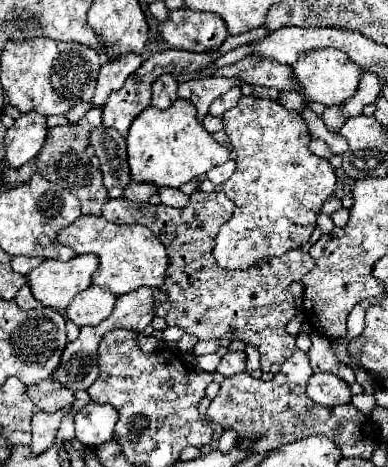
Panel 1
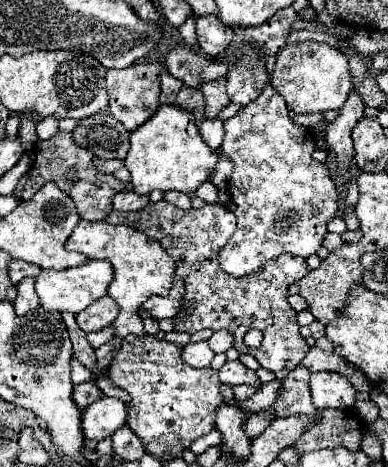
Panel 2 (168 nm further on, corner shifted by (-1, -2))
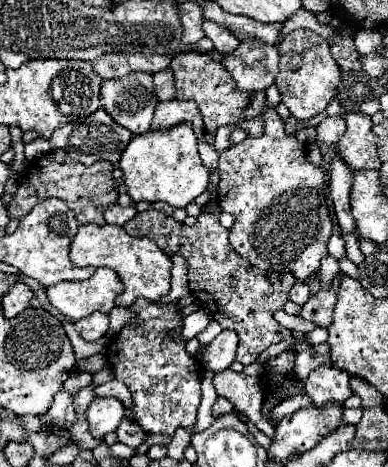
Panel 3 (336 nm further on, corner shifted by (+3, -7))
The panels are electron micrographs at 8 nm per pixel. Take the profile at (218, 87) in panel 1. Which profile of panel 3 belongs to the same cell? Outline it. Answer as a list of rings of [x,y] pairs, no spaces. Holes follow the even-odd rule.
[[[166,101],[166,103],[158,103],[156,107],[156,113],[154,113],[154,121],[152,121],[152,129],[156,127],[172,127],[172,125],[178,125],[182,121],[188,121],[192,123],[194,127],[194,133],[198,137],[204,135],[204,125],[202,125],[202,117],[200,117],[200,111],[196,107],[194,101]]]

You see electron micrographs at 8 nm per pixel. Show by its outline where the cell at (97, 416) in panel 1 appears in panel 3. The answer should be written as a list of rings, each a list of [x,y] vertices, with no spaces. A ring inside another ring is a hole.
[[[96,397],[88,411],[86,419],[90,425],[90,435],[96,439],[102,439],[104,435],[116,431],[124,417],[124,405],[116,397]]]

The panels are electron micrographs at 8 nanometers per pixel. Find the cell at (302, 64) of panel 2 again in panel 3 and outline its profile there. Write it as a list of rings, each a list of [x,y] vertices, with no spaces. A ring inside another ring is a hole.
[[[296,29],[288,33],[280,41],[278,51],[280,51],[280,73],[276,75],[276,87],[280,91],[280,99],[296,119],[308,121],[314,115],[322,113],[330,105],[330,101],[336,99],[336,95],[340,93],[342,87],[340,67],[330,55],[328,41],[316,35],[314,31]]]

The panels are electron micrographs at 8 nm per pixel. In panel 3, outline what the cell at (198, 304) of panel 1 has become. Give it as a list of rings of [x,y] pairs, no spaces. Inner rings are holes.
[[[148,209],[146,213],[136,213],[136,217],[122,227],[128,235],[148,237],[166,255],[182,255],[186,259],[190,295],[224,329],[232,329],[240,335],[236,361],[240,361],[242,365],[250,365],[256,361],[258,353],[272,343],[294,343],[292,331],[274,321],[274,311],[284,307],[284,303],[288,301],[288,291],[296,283],[294,275],[262,271],[250,265],[246,259],[238,257],[228,243],[228,229],[220,225],[218,215],[202,213],[196,225],[188,227],[184,223],[178,223],[164,211]]]

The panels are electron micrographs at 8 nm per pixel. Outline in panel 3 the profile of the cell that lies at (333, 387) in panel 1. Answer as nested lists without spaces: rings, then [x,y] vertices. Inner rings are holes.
[[[318,367],[306,379],[304,389],[316,407],[324,407],[326,403],[342,405],[352,395],[348,381],[350,375],[346,371],[336,367]]]

